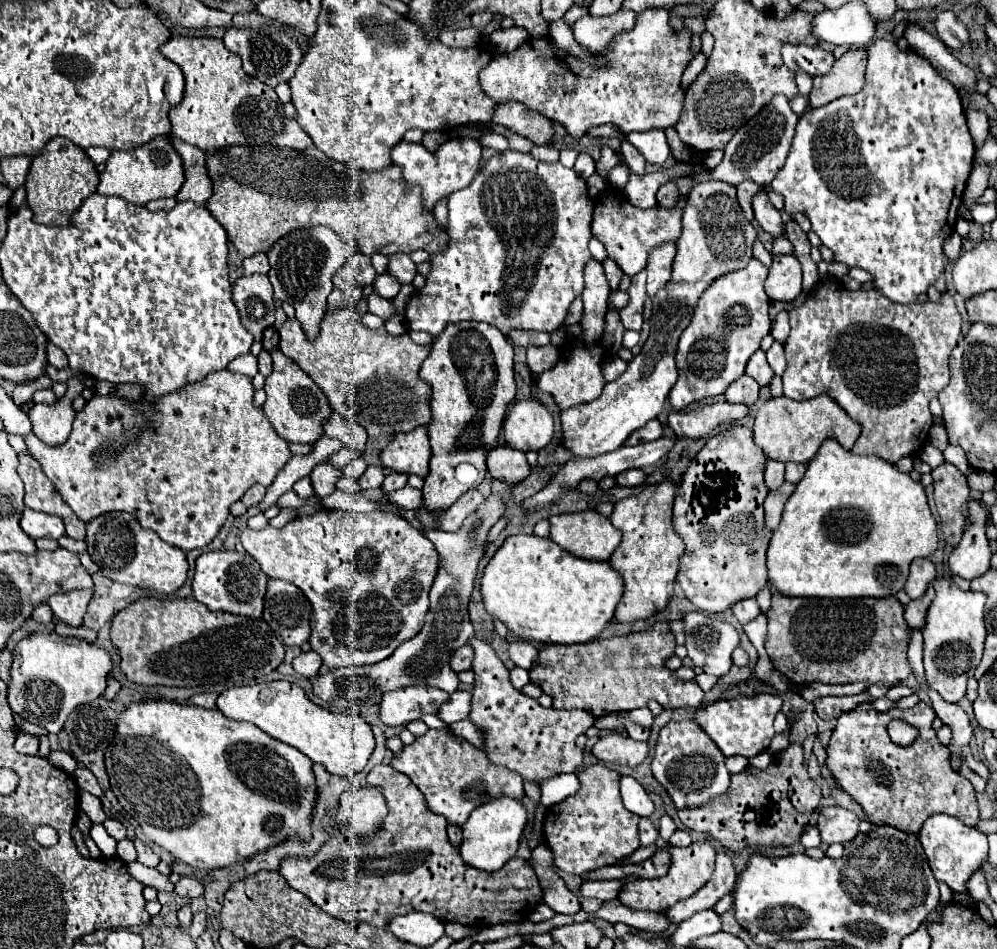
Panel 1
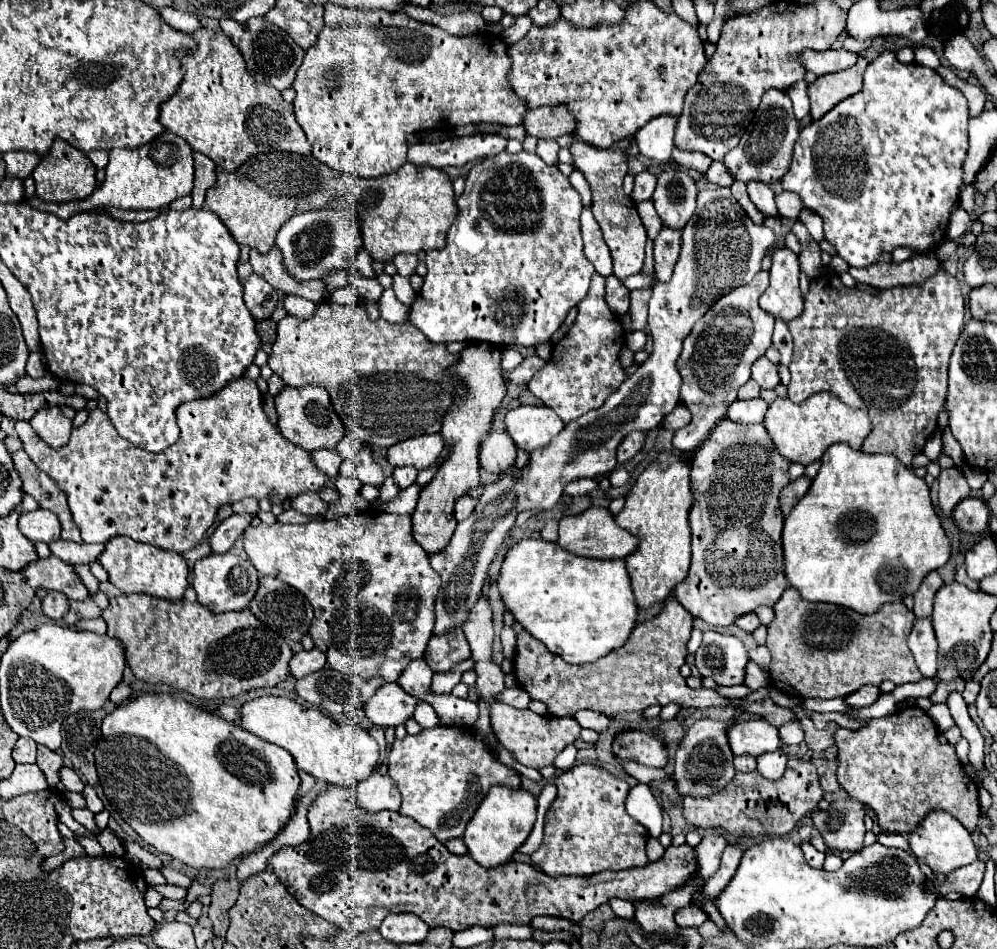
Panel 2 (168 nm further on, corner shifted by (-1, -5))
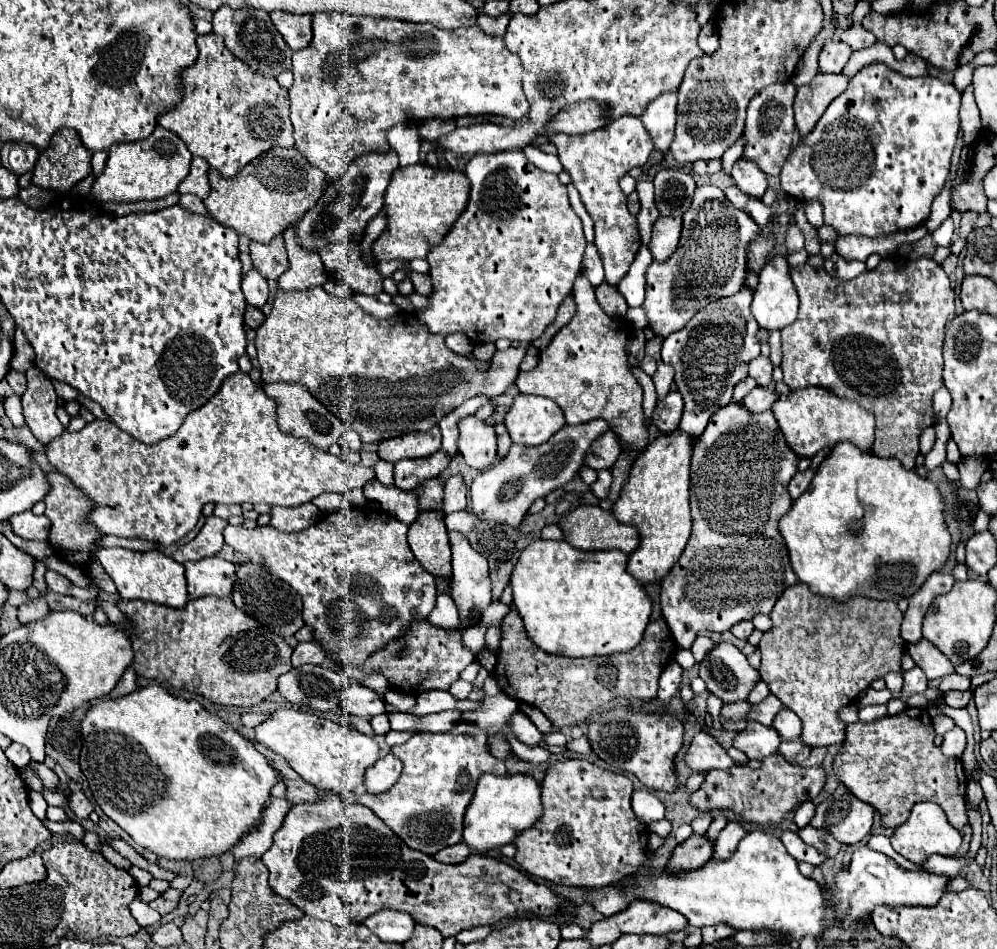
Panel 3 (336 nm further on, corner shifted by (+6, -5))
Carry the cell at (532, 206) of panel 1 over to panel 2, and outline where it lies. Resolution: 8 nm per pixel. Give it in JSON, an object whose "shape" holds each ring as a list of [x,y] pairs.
{"shape":[[[503,151],[499,155],[485,157],[483,161],[475,163],[471,167],[469,175],[467,175],[467,181],[465,181],[465,191],[457,199],[457,205],[459,205],[459,213],[457,213],[455,223],[451,225],[451,229],[447,233],[447,245],[441,251],[439,249],[427,251],[425,265],[427,265],[429,273],[425,277],[423,291],[417,295],[417,301],[411,305],[411,313],[409,313],[411,323],[433,343],[481,341],[481,343],[491,343],[491,345],[497,345],[497,347],[503,347],[503,345],[529,347],[529,345],[547,343],[551,339],[551,335],[559,329],[559,325],[565,321],[569,309],[575,307],[585,297],[585,293],[589,289],[591,275],[595,273],[591,261],[583,253],[583,239],[581,239],[581,227],[579,227],[579,217],[581,217],[581,211],[583,211],[583,205],[581,205],[579,193],[571,187],[569,179],[557,169],[557,165],[547,165],[541,157],[537,157],[533,153],[527,153],[527,151],[521,151],[517,155],[511,155],[511,153]]]}

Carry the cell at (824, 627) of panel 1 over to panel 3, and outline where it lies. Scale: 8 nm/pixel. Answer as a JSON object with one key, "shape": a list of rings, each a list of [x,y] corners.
{"shape":[[[796,583],[788,587],[776,601],[772,613],[774,627],[762,635],[758,645],[762,653],[760,677],[768,689],[786,703],[802,719],[802,741],[806,745],[834,745],[844,741],[844,723],[838,723],[838,707],[850,705],[858,695],[870,687],[874,679],[882,679],[886,673],[904,673],[902,657],[906,653],[904,639],[900,635],[900,623],[904,619],[902,611],[894,601],[874,601],[866,597],[856,597],[846,603],[832,599],[818,599],[806,585]]]}

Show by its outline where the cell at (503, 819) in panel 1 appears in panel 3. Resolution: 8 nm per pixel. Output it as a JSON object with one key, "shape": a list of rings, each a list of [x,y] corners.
{"shape":[[[482,775],[476,785],[476,793],[466,809],[464,815],[464,833],[462,841],[474,853],[488,853],[502,845],[508,845],[516,839],[520,831],[532,827],[542,815],[542,801],[540,801],[540,785],[528,775]]]}

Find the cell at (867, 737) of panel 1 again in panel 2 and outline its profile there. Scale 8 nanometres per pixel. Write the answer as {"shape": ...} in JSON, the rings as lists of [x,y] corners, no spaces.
{"shape":[[[903,707],[899,715],[893,713],[893,715],[887,715],[885,719],[871,719],[867,727],[859,731],[837,727],[835,741],[839,749],[837,781],[853,799],[869,805],[877,813],[877,823],[883,833],[905,835],[909,831],[915,831],[917,825],[921,823],[921,817],[925,817],[929,809],[935,809],[935,807],[949,811],[969,833],[977,829],[977,821],[981,813],[977,783],[965,773],[963,763],[955,755],[955,747],[939,743],[937,727],[923,709]]]}

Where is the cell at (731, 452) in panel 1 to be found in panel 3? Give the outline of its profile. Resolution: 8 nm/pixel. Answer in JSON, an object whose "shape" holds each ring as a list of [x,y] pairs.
{"shape":[[[730,403],[722,407],[722,411],[716,411],[706,431],[694,441],[690,465],[692,535],[678,563],[662,579],[660,591],[662,615],[682,649],[694,643],[698,631],[724,633],[734,623],[752,619],[756,613],[770,613],[776,599],[798,581],[778,531],[780,517],[792,505],[786,487],[796,473],[796,463],[798,457],[790,453],[772,411],[754,415],[740,403]]]}

